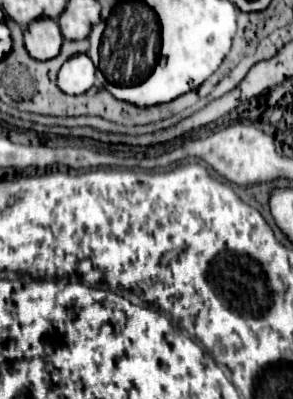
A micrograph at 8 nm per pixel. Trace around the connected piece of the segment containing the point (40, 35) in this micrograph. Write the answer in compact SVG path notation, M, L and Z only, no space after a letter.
M36 19L24 31L24 43L34 59L54 59L60 53L62 45L62 33L58 29L58 23L52 19Z

